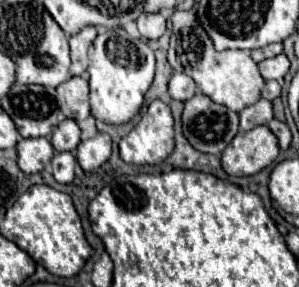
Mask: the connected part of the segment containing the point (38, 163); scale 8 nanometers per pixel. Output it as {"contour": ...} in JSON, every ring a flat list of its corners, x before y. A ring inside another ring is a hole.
{"contour":[[22,138,18,142,18,166,26,174,36,174,48,166,54,148,48,138]]}

